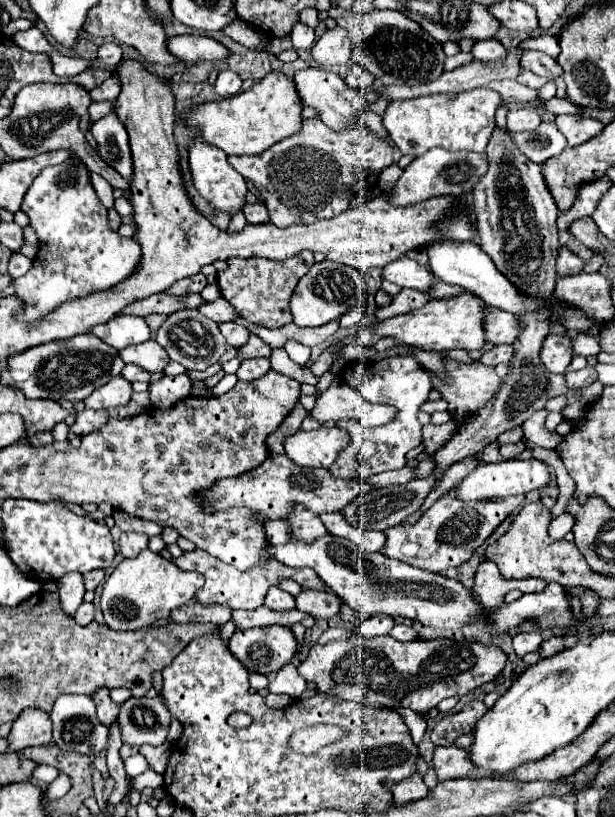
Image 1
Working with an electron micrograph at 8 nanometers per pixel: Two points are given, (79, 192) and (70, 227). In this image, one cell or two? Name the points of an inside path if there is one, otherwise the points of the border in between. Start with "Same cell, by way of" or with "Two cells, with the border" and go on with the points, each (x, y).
Same cell, by way of (70, 209)

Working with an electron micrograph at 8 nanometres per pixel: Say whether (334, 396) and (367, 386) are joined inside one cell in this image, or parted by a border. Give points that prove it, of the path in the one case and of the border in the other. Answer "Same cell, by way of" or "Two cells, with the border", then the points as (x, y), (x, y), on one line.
Two cells, with the border (396, 414), (396, 409), (392, 408), (392, 406), (366, 400), (360, 392), (348, 386), (341, 377)

